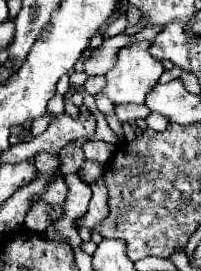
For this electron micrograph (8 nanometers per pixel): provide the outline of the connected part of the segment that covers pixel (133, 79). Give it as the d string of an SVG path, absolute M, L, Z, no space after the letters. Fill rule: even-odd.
M151 40L127 44L117 58L117 64L107 72L105 94L113 104L133 102L143 104L147 92L157 84L163 74L163 66L149 54Z

